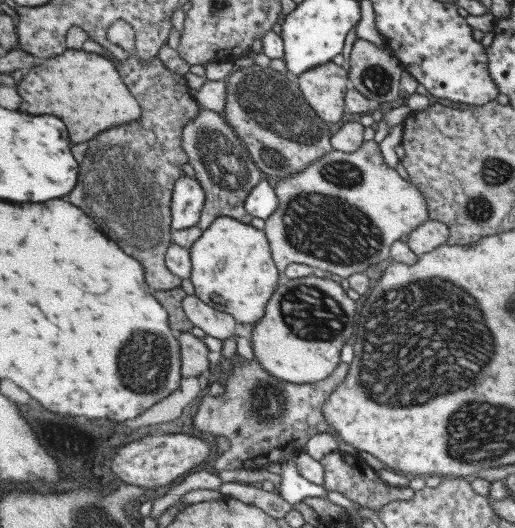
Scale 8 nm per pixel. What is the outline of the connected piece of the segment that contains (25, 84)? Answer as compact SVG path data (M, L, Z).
M66 48L61 53L54 59L46 59L42 65L32 67L18 83L18 95L22 97L20 111L62 119L72 143L88 141L102 129L124 125L140 117L140 106L120 81L110 61L81 49Z

